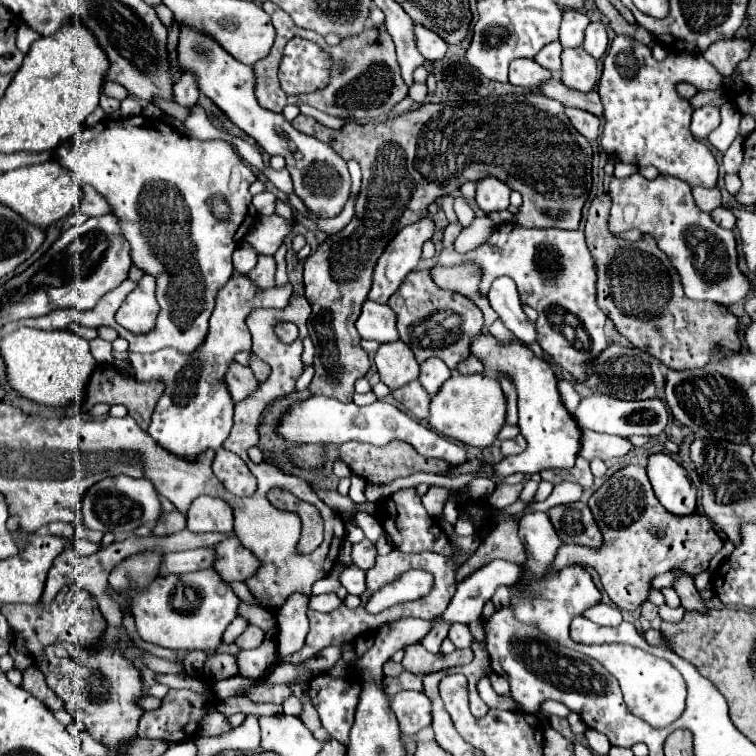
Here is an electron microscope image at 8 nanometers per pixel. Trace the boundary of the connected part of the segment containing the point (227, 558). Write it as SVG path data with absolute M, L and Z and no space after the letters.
M226 538L218 544L212 546L214 550L214 570L220 572L222 580L246 580L248 576L252 576L252 572L256 572L256 568L260 566L258 560L252 556L252 552L248 552L240 540Z

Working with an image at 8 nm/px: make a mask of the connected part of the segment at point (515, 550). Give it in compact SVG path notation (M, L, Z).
M504 515L498 518L490 534L482 540L478 550L468 558L466 564L462 564L456 572L458 582L464 580L468 574L478 570L480 566L492 562L494 558L510 560L520 566L528 562L528 554L524 552L524 545L518 537L518 524L512 515Z

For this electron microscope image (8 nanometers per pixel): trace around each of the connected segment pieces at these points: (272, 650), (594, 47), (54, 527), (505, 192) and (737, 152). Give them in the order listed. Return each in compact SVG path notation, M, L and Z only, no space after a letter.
M276 628L266 632L266 640L256 648L256 650L240 650L236 654L236 664L238 664L238 676L244 678L262 678L270 674L276 664L278 664L278 654L276 654Z
M592 22L592 24L586 28L586 38L584 38L582 48L584 48L592 58L598 60L598 58L604 56L606 46L608 46L606 26L600 24L600 22Z
M50 522L48 532L56 534L56 536L66 536L66 538L74 536L74 528L68 522Z
M496 178L480 180L480 184L476 184L476 204L486 214L506 210L510 206L510 192L512 190Z
M738 136L734 142L732 142L732 146L724 152L724 170L726 170L726 174L738 174L738 170L740 170L740 164L742 164L742 136Z

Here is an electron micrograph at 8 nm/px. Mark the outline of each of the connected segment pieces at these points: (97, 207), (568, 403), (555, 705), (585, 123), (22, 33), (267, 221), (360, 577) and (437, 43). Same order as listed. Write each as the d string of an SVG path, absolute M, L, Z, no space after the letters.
M82 184L82 192L84 192L84 198L78 206L80 214L84 214L84 216L102 216L102 214L110 212L108 202L92 186Z
M560 380L560 382L558 382L558 390L560 390L560 398L562 398L564 406L574 414L574 410L576 410L578 404L580 404L578 392L574 390L574 386L572 386L568 380Z
M547 700L541 705L541 712L566 718L570 713L570 710L559 702Z
M566 108L566 116L570 118L572 126L588 140L598 140L600 138L600 120L590 114L590 112L584 112L584 110L578 110L578 108Z
M24 22L18 24L18 28L16 28L16 46L18 46L22 52L26 52L36 38L40 38L38 32L34 32L32 28L24 26Z
M276 213L271 216L260 216L260 221L255 221L254 226L248 230L246 240L256 248L258 254L272 256L295 224L295 219L282 220Z
M348 566L340 574L340 582L342 582L342 586L346 586L348 594L360 596L364 592L364 570L360 570L356 566Z
M416 24L414 32L416 32L418 50L420 50L420 54L422 54L426 60L434 62L434 60L444 58L448 44L446 44L436 32L430 32L428 28L424 28L424 26L420 26L420 24Z

